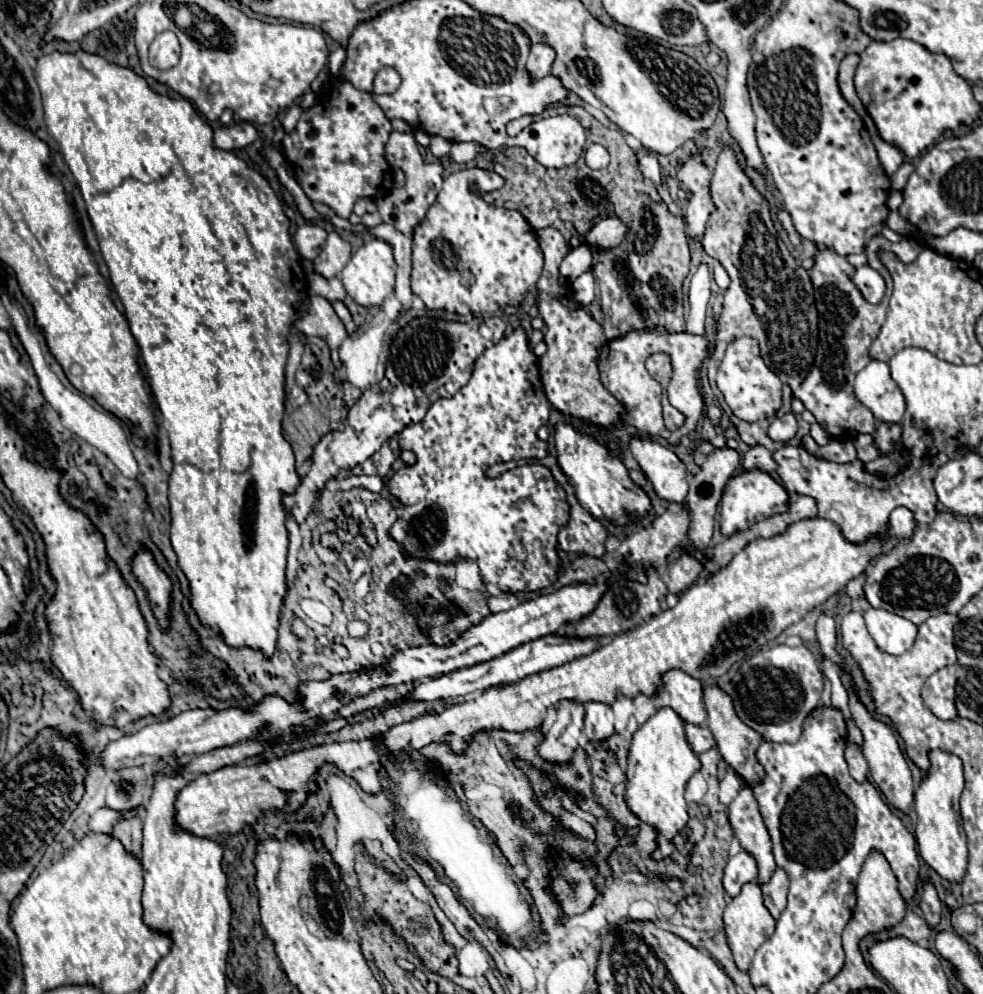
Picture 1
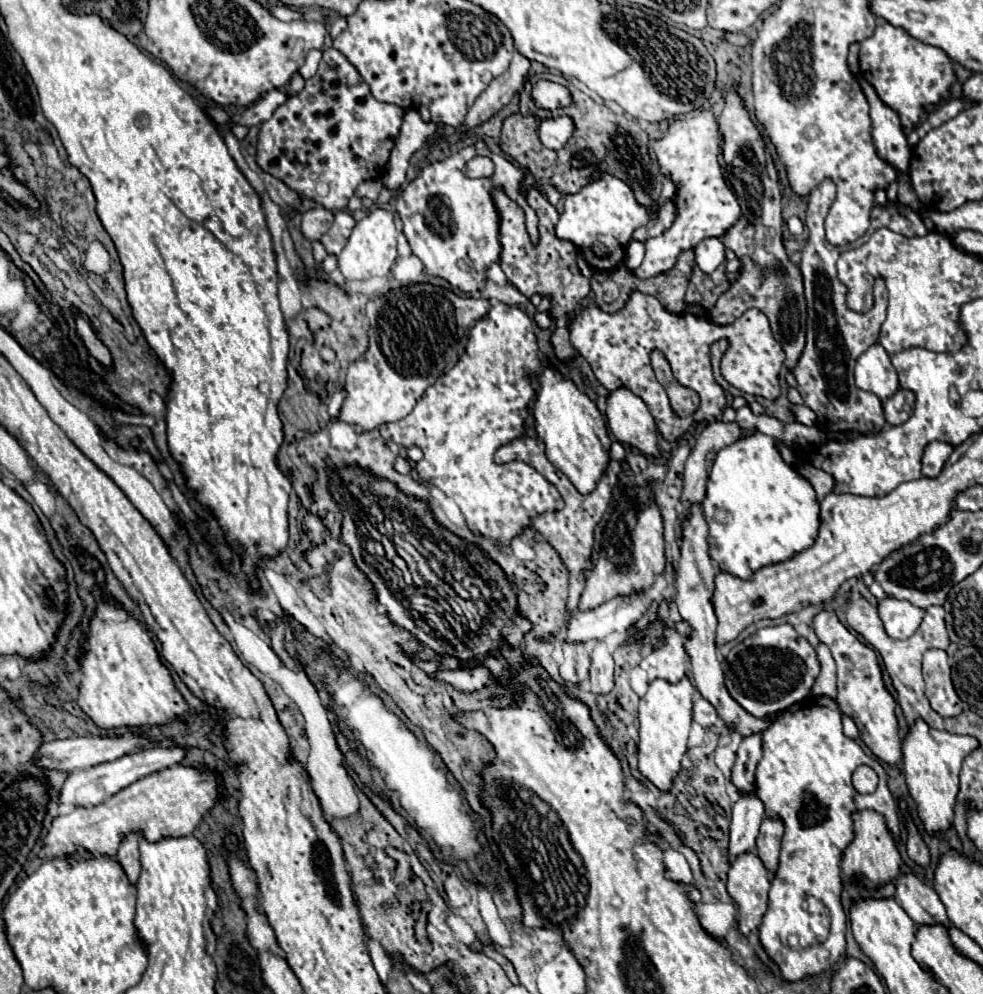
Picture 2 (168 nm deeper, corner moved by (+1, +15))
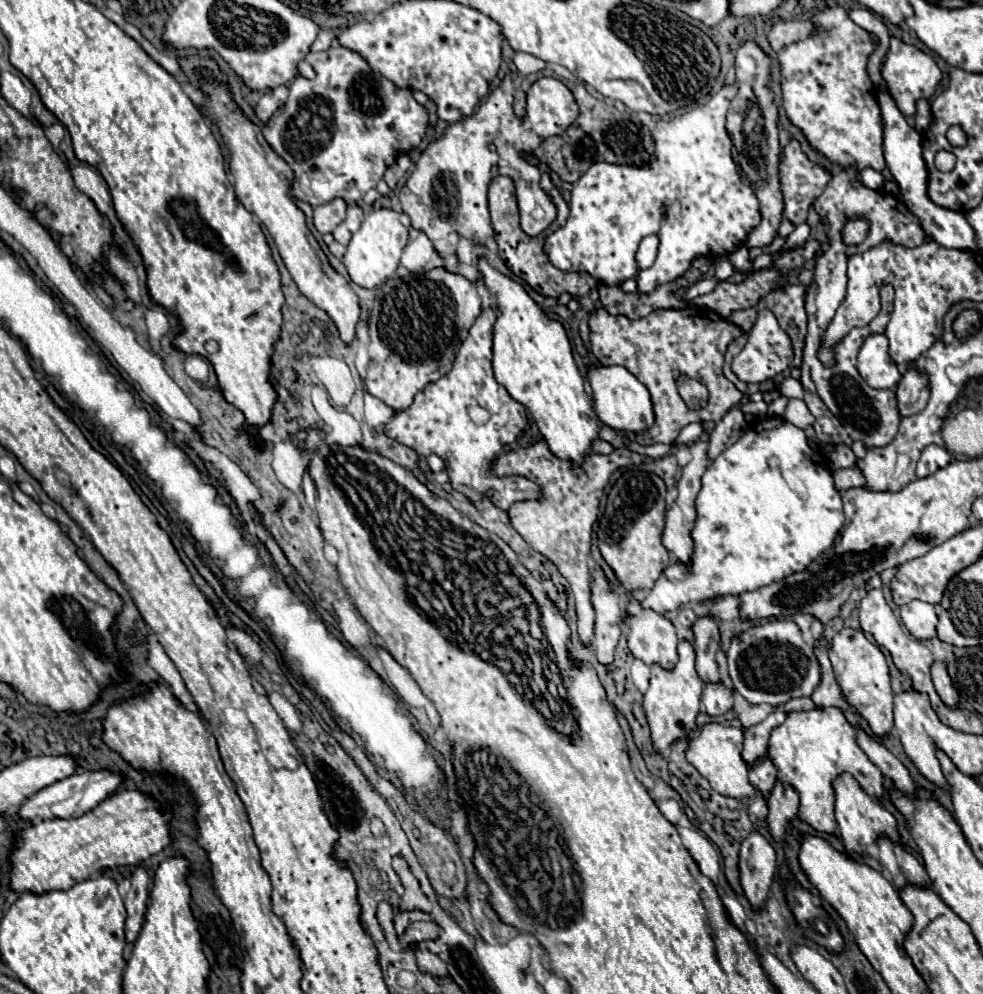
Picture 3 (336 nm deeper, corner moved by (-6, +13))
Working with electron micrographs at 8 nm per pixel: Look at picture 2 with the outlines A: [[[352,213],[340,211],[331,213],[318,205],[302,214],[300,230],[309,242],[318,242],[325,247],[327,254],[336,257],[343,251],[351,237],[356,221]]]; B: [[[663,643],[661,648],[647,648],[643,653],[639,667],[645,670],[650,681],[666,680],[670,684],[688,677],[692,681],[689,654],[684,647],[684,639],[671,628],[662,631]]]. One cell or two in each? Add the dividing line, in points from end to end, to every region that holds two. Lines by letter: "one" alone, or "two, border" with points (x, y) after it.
A: two, border (334, 213), (332, 222), (320, 240)
B: one

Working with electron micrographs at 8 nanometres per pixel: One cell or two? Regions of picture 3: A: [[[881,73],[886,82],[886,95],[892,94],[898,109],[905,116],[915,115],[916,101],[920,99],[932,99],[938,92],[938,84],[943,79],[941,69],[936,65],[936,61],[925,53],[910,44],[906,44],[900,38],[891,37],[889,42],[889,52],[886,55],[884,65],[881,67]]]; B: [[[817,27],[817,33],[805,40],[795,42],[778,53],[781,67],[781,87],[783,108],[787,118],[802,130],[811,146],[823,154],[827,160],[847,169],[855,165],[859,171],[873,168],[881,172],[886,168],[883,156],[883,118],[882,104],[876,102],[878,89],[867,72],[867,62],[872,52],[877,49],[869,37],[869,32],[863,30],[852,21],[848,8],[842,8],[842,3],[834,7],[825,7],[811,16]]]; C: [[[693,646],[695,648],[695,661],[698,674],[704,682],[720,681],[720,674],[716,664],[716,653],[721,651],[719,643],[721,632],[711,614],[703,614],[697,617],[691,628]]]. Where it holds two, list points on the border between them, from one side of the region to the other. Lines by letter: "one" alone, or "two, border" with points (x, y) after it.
A: one
B: one
C: one

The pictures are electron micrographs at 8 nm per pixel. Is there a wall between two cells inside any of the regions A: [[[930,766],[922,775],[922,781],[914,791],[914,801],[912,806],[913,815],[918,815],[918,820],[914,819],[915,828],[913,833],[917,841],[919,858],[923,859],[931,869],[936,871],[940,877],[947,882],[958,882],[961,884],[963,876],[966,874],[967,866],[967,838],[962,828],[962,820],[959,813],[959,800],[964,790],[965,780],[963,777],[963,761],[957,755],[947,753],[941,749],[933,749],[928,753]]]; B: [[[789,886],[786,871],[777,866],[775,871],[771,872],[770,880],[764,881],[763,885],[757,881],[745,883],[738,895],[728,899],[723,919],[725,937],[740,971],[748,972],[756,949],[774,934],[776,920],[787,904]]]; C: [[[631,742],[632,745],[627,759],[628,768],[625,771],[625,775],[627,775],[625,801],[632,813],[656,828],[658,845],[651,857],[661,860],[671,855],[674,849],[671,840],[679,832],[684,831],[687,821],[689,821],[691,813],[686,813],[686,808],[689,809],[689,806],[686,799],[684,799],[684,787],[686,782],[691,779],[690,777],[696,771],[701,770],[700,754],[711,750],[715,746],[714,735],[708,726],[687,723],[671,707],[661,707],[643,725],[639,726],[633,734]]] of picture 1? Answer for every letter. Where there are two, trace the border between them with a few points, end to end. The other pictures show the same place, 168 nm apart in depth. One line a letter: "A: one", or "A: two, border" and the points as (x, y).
A: one
B: two, border (761, 885), (760, 890), (763, 902), (775, 920)
C: two, border (685, 722), (686, 740), (698, 756)

